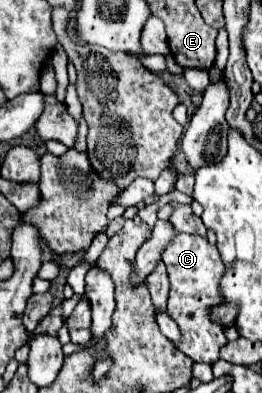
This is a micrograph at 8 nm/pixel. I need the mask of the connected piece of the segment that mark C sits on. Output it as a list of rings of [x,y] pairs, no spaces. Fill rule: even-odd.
[[[177,234],[165,248],[163,262],[171,280],[167,312],[181,330],[181,340],[175,342],[175,348],[195,362],[215,364],[219,360],[219,350],[227,344],[225,328],[211,320],[211,308],[225,302],[223,294],[219,292],[219,282],[225,274],[225,264],[219,256],[219,250],[211,246],[203,236]]]

